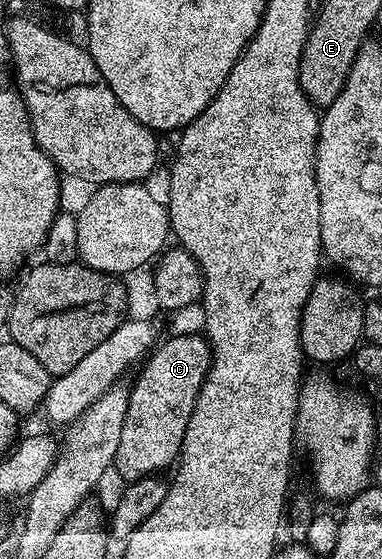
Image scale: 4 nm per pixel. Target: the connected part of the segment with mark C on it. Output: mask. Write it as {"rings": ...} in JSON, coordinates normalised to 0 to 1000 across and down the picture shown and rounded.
{"rings":[[[526,596],[518,597],[466,597],[437,612],[416,610],[369,649],[351,691],[338,692],[335,737],[325,744],[325,766],[314,771],[314,801],[304,801],[298,818],[304,841],[330,859],[411,850],[432,834],[453,835],[476,810],[476,789],[492,766],[492,751],[503,744],[503,730],[513,730],[524,694],[534,687],[539,667],[550,664],[550,614]]]}

